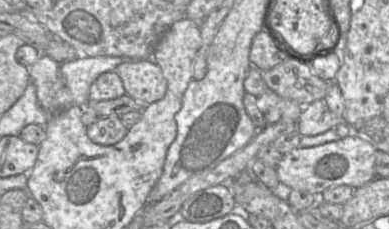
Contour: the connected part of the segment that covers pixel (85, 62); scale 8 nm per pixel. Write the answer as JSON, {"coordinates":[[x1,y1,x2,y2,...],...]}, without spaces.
{"coordinates":[[80,55,78,58,75,60,65,62,60,64,60,71,61,74,65,80,65,83,67,87,69,88,72,97,73,97,73,105,77,106,86,106,88,101,89,101,89,90,92,85,92,83,98,78,103,73,114,71,115,68,126,61,136,61,136,60,127,60,126,58,123,57,118,57,118,56,97,56,97,57,88,57,84,55]]}

